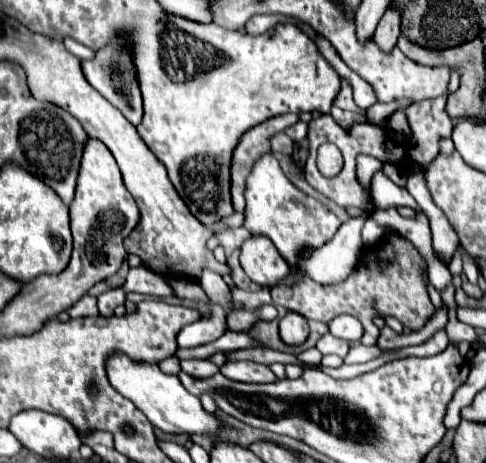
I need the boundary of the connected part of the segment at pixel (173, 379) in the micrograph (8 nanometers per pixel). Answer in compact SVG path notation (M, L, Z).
M114 354L110 358L110 362L106 362L106 374L110 384L128 400L132 400L136 404L138 410L142 410L146 414L146 418L154 424L154 428L162 430L162 432L170 432L170 434L204 434L204 436L216 436L224 424L218 420L216 414L210 414L202 408L200 400L196 396L192 396L190 392L186 392L186 388L182 388L182 382L178 376L172 374L164 374L158 364L150 366L150 364L138 364L134 360L130 360L128 356L122 354Z

